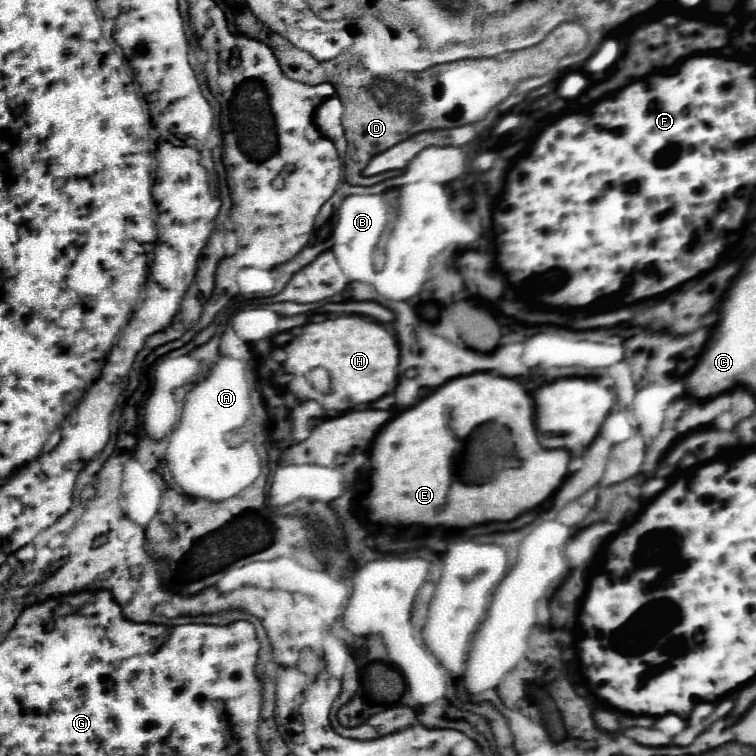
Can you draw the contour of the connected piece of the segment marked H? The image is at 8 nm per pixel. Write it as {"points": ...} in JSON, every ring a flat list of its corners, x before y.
{"points":[[343,316,335,320,323,320,303,326,303,334,293,336,293,340,283,348,287,360,283,362,287,372,297,368,325,368,333,380,333,394,321,394,309,386,305,376,295,376,287,384,287,390,301,400,315,400,327,410,347,412,353,408,363,408,377,398,393,392,397,386,397,366,399,366,399,346,393,332,365,316]]}

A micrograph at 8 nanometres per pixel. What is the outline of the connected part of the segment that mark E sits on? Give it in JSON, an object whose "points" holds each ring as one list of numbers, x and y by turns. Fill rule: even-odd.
{"points":[[475,372,475,374,469,374,469,376,459,376,459,378,453,378,453,380,445,382,445,384,443,384,443,386,439,386,435,392,431,392,427,398,423,398,423,400,421,400,421,402,417,402,415,406,411,406,411,408,403,410,403,412,401,412,401,414,397,414,397,416,395,416,391,422,387,422,387,426,383,426,383,430,377,434,377,438,375,438,375,442,373,442,373,448,371,448,371,466,373,466,373,470,371,470,371,490,369,490,369,492,367,492,367,496,363,498,363,504,365,504,365,508,369,510,369,520,371,520,371,522,375,522,375,524,385,524,385,526,399,526,399,524,421,524,421,526,427,526,427,528,435,528,435,526,439,526,439,528,469,528,469,526,477,526,477,524,483,524,483,522,507,522,507,520,513,520,513,518,517,518,519,514,523,514,523,512,527,512,527,510,533,510,535,506,539,506,539,504,543,504,547,498,551,498,551,496,555,494,555,490,561,486,563,478,567,476,567,466,569,466,569,460,571,460,571,452,566,449,544,449,543,452,543,446,539,444,539,440,537,440,537,434,535,434,535,402,533,402,533,396,531,396,531,392,527,392,527,390,523,388,523,384,519,384,515,378,505,378,505,376,497,376,497,374,491,374,491,372],[489,420,495,420,495,422,505,422,505,426,511,426,511,434,515,434,515,446,519,446,519,456,521,456,523,460,533,460,537,454,542,454,542,459,534,459,532,462,530,462,530,467,525,463,522,466,507,469,506,472,503,472,503,480,494,480,494,482,487,482,480,485,465,484,465,482,462,483,460,480,453,477,455,476,455,473,453,473,453,466,451,466,451,463,453,463,453,458,455,458,455,455,458,455,459,452,461,452,461,446,463,446,467,438,470,438,472,432,479,426,479,424,489,422]]}

